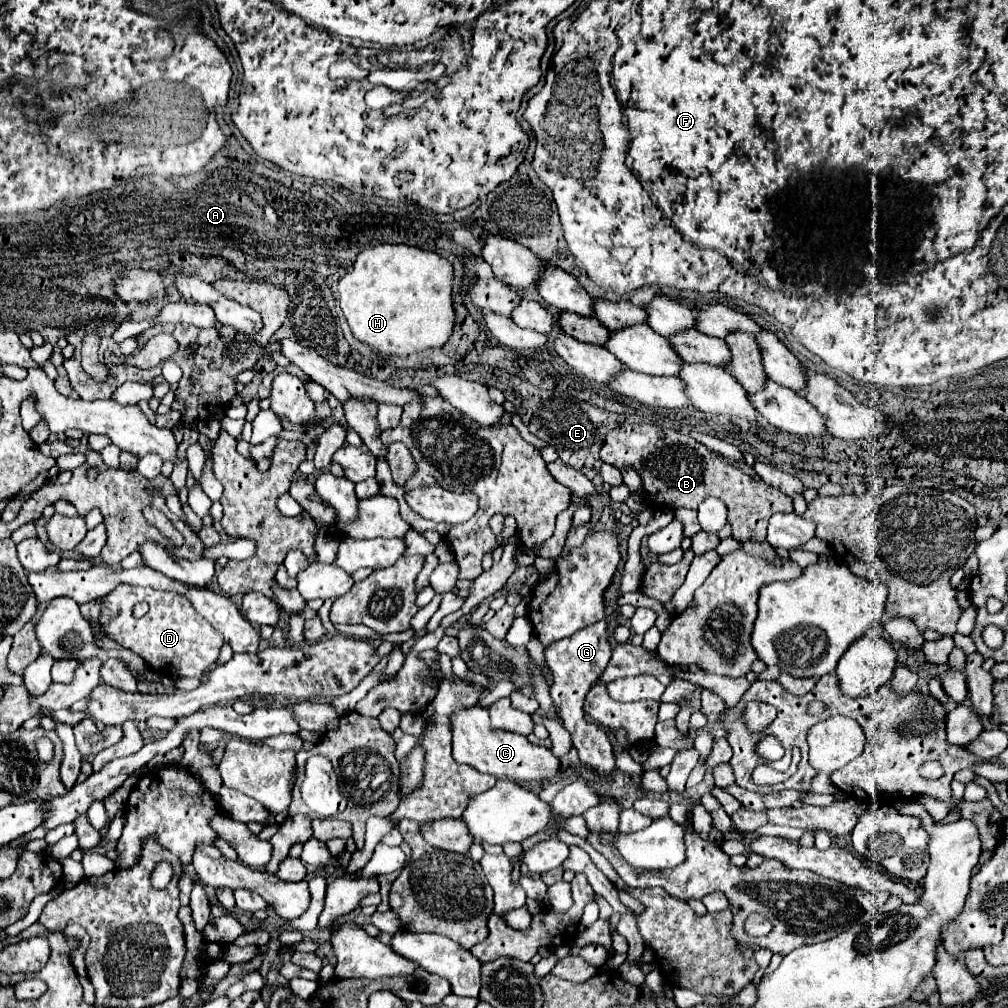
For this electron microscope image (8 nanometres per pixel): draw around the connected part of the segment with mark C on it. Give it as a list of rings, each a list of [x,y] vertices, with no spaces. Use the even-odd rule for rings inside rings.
[[[478,705],[452,715],[452,755],[458,763],[472,765],[480,773],[488,773],[498,779],[506,777],[510,781],[518,781],[518,779],[548,781],[562,773],[560,759],[554,757],[550,749],[532,745],[520,733],[492,729],[488,709],[482,709]]]

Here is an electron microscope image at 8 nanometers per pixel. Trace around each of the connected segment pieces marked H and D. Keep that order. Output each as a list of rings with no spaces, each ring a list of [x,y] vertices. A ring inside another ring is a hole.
[[[376,245],[372,249],[364,249],[352,265],[352,271],[340,279],[338,299],[350,331],[358,341],[370,345],[382,355],[408,357],[412,353],[442,347],[452,337],[456,325],[452,287],[454,267],[440,255],[408,245]]]
[[[118,585],[102,603],[102,625],[106,627],[106,635],[111,640],[140,655],[150,669],[174,679],[200,677],[202,671],[216,661],[224,643],[220,633],[200,617],[184,595],[158,591],[152,587]],[[138,601],[146,601],[150,607],[142,619],[132,615],[132,607]]]

